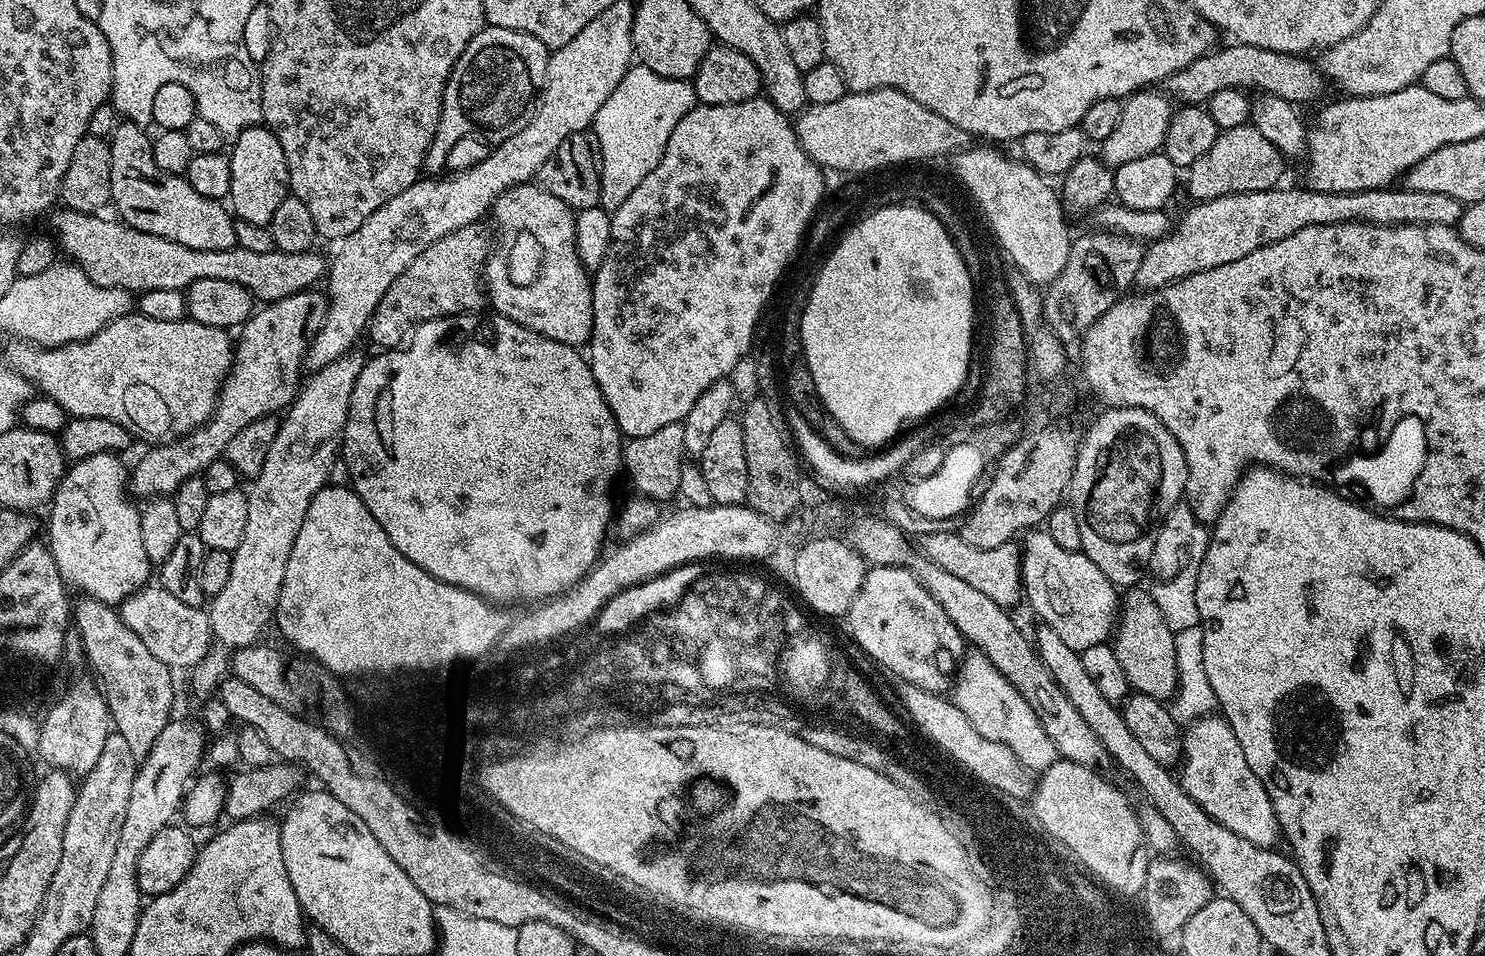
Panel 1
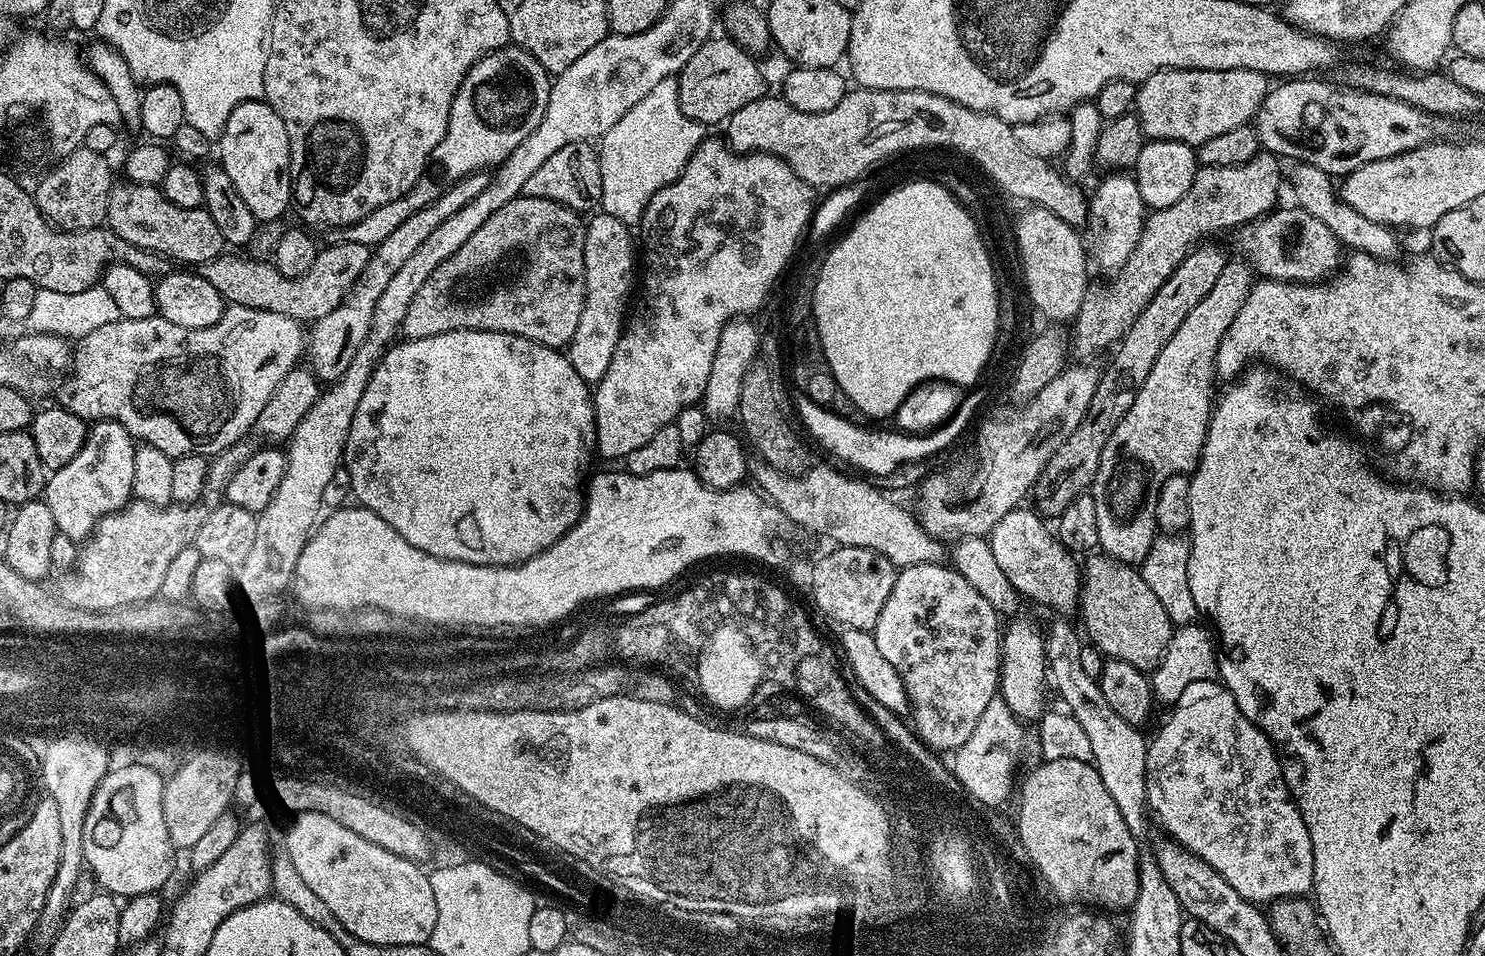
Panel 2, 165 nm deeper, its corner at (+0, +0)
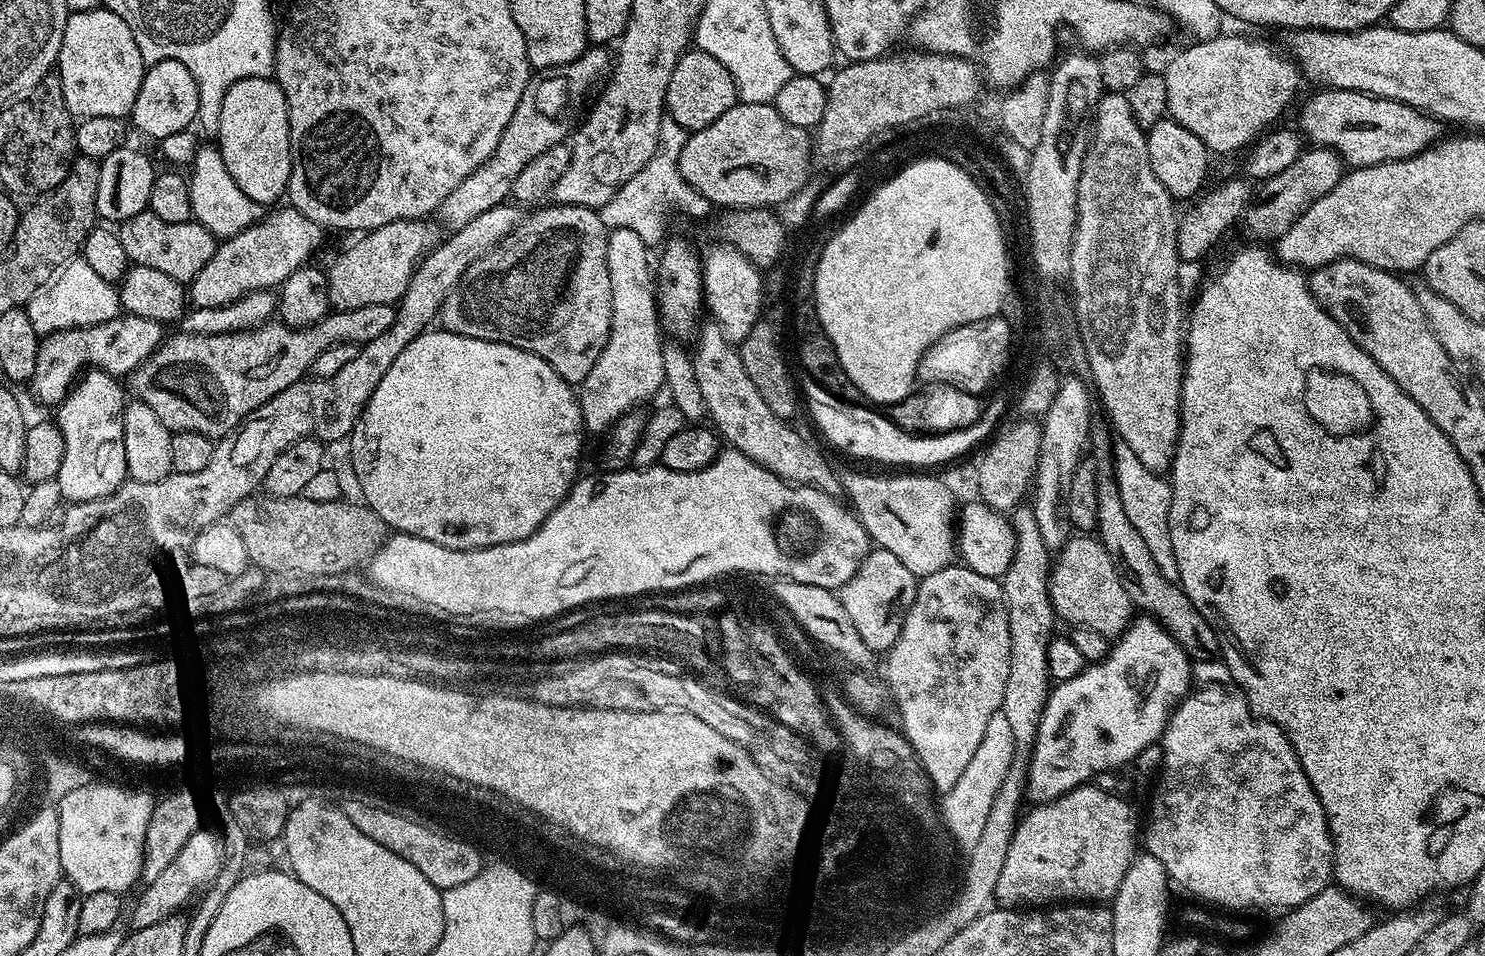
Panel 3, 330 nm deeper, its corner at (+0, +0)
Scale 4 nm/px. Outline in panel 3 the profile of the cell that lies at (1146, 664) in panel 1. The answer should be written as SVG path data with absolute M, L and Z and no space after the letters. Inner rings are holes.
M1073 534L1055 553L1048 580L1049 600L1055 615L1068 626L1098 630L1098 634L1118 638L1134 620L1134 607L1123 586L1116 561L1092 534Z

